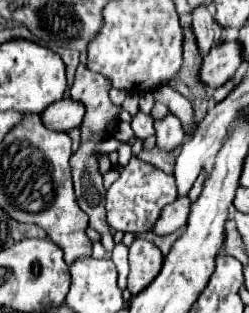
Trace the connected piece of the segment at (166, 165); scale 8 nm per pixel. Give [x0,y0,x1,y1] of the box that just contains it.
[139,148,179,174]

